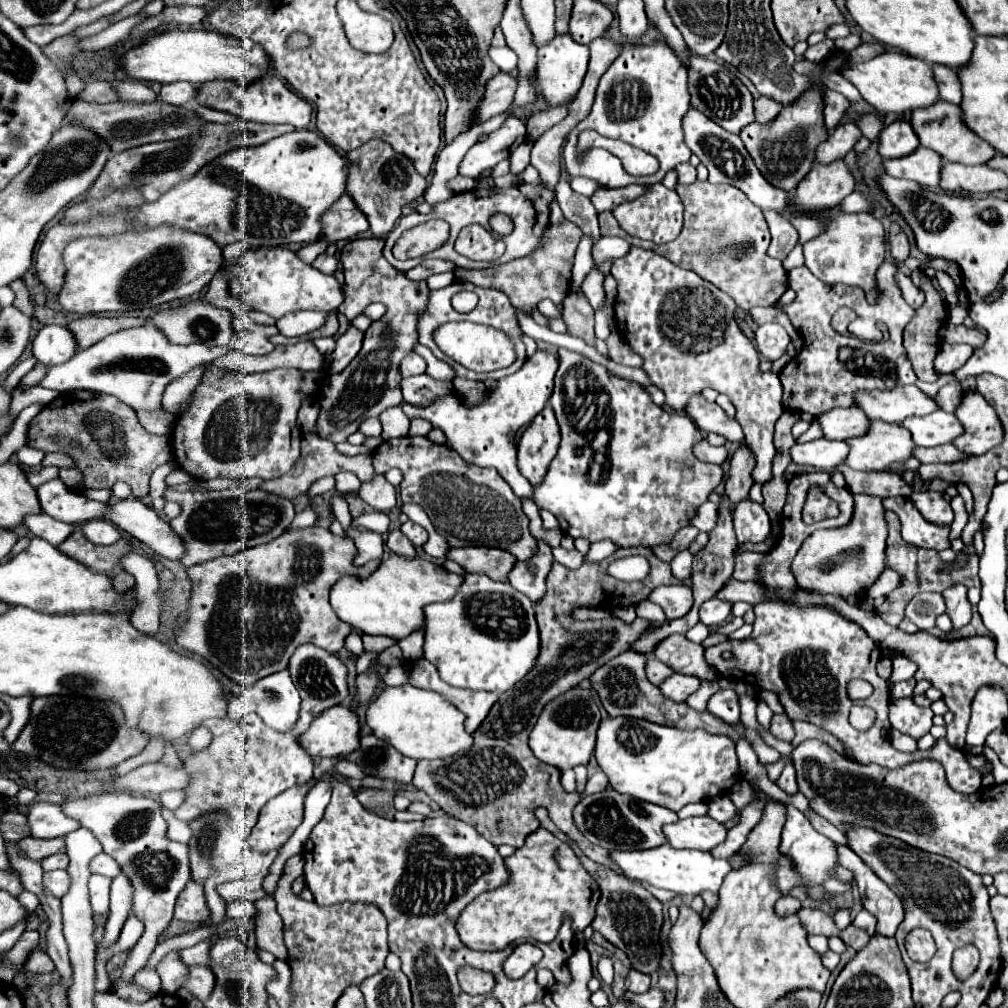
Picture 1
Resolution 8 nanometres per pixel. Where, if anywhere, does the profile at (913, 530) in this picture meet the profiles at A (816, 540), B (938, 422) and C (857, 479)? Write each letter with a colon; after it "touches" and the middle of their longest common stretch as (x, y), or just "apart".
A: touches (882, 504)
B: apart
C: touches (895, 496)

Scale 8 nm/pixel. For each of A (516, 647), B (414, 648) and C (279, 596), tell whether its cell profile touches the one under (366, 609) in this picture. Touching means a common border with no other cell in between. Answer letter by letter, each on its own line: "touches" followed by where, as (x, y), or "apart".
A: touches (434, 602)
B: touches (409, 633)
C: touches (333, 585)

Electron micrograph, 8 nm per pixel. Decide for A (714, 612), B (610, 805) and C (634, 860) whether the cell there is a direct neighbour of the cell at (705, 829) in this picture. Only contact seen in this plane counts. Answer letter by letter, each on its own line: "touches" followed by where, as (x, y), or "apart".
A: apart
B: touches (663, 831)
C: touches (687, 848)

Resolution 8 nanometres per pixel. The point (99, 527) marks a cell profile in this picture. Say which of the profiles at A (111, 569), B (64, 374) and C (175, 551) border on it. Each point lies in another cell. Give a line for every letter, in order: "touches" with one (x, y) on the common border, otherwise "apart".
A: touches (94, 542)
B: apart
C: touches (112, 523)

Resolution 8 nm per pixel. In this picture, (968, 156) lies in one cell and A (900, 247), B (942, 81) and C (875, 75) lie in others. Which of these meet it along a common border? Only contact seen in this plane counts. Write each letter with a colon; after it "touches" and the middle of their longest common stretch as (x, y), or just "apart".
A: apart
B: touches (948, 101)
C: touches (925, 106)

